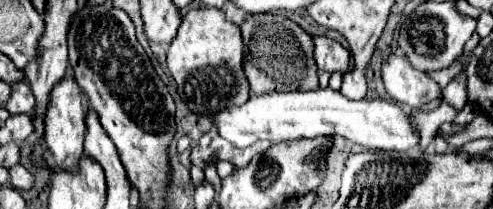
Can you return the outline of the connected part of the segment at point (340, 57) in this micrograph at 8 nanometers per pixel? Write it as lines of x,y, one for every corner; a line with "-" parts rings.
312,37
314,39
314,55
316,55
316,65
320,71
328,73
346,73
350,67
350,53
338,43
328,37

